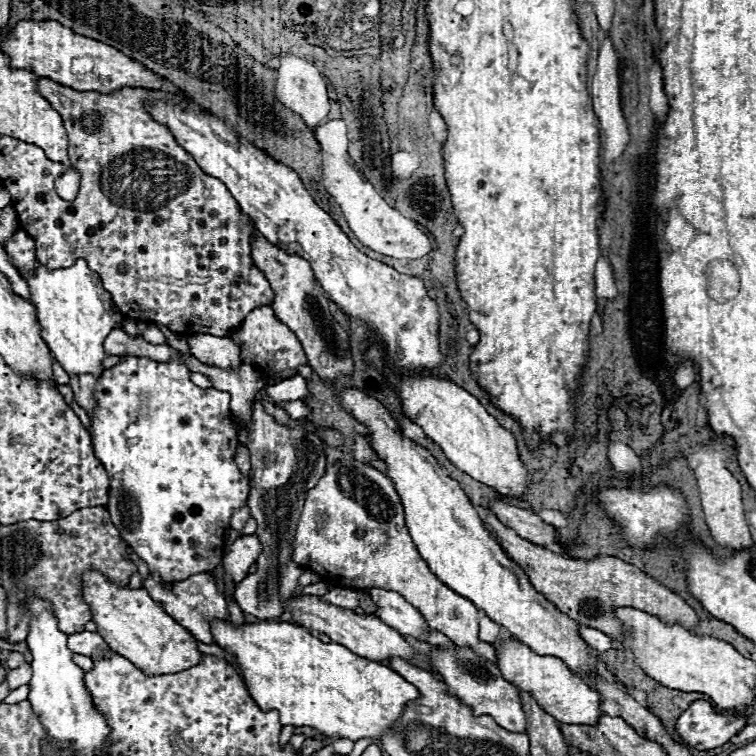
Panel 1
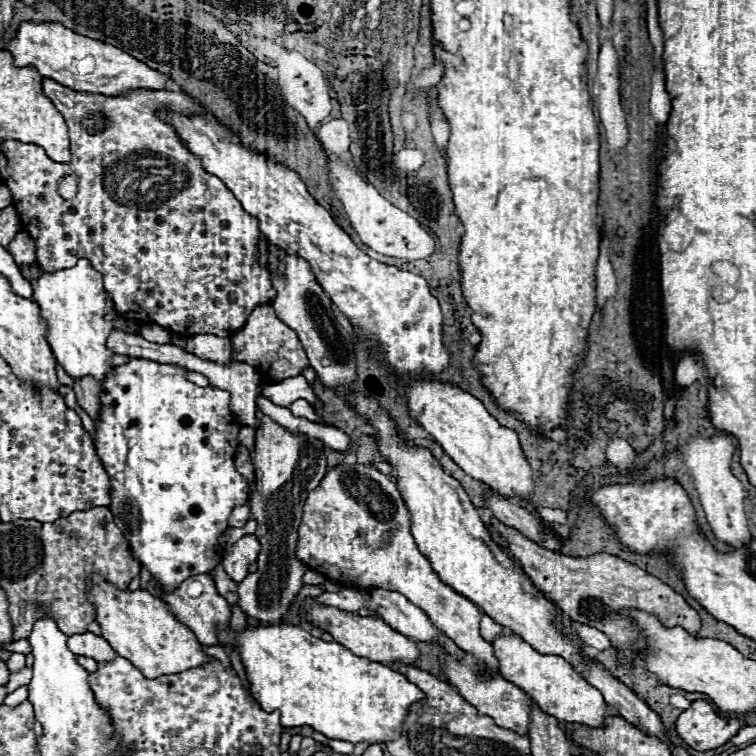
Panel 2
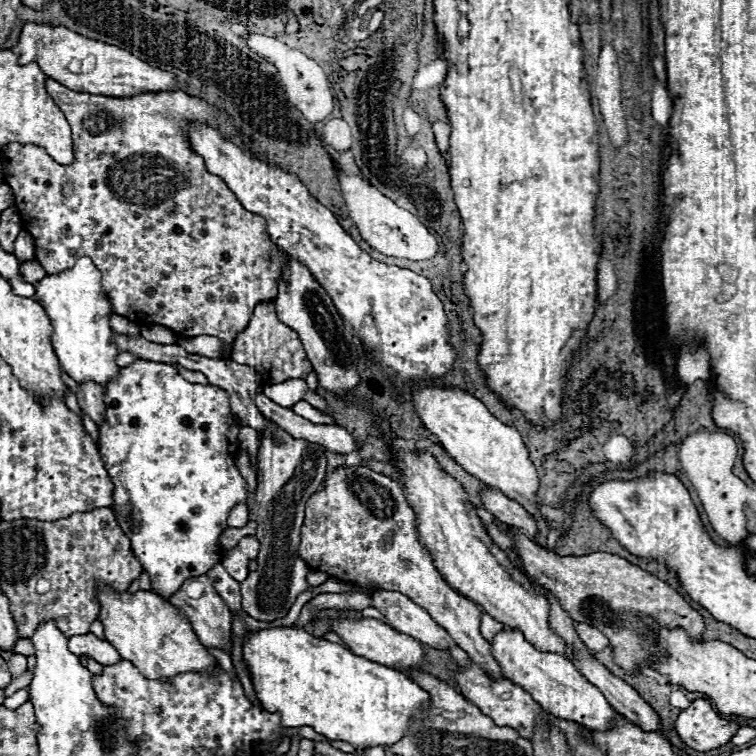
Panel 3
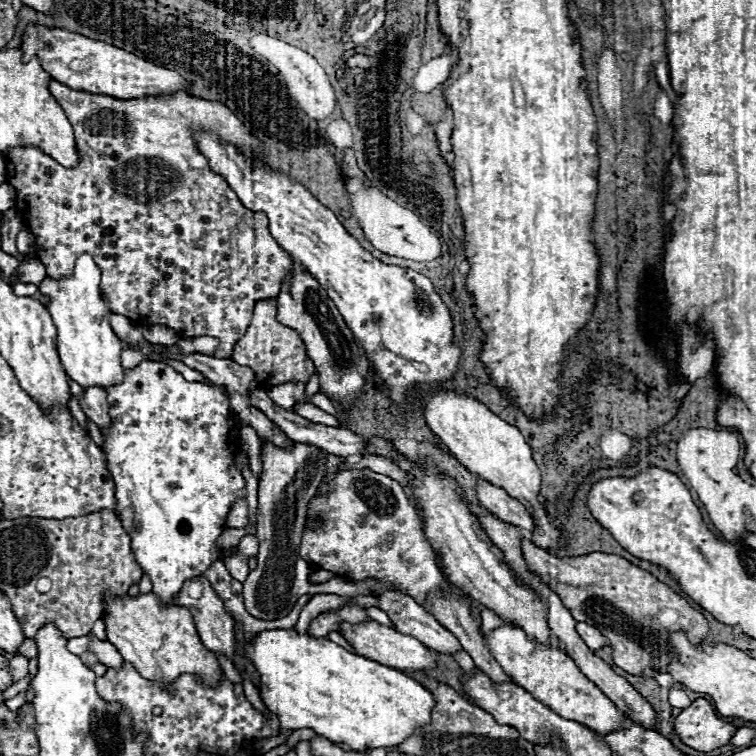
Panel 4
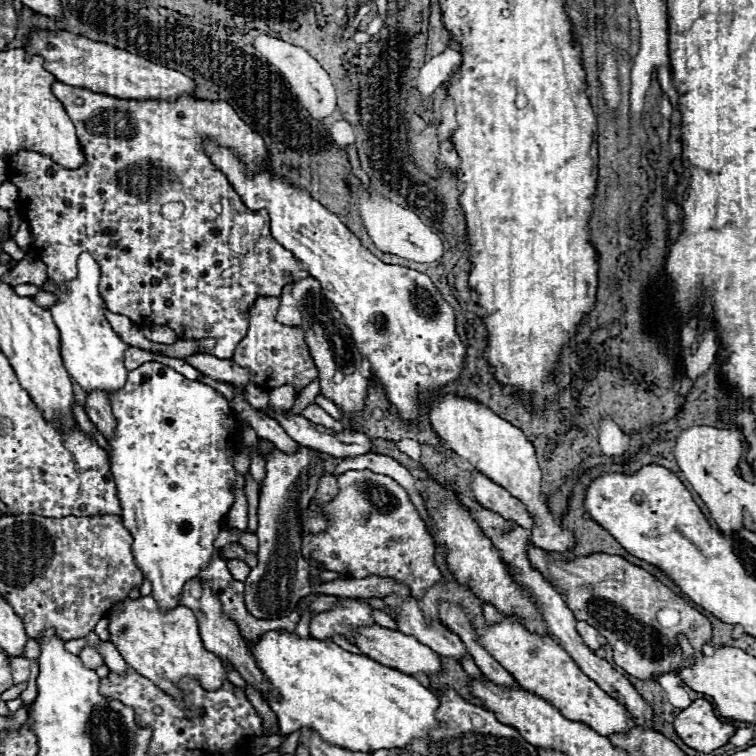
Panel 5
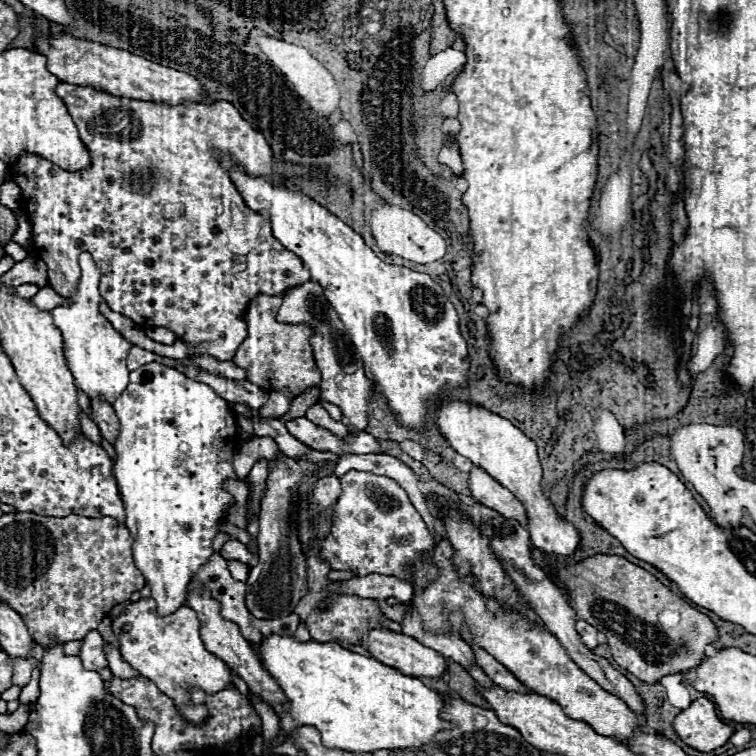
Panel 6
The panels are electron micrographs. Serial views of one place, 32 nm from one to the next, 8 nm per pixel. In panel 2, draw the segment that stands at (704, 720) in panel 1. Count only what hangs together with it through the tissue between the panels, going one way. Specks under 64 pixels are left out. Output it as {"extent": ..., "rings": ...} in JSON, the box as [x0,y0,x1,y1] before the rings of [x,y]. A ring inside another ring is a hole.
{"extent":[676,700,744,750],"rings":[[[696,700],[688,710],[684,710],[676,720],[676,730],[680,738],[694,750],[714,750],[726,744],[738,730],[744,726],[744,720],[720,716],[712,710],[706,700]]]}

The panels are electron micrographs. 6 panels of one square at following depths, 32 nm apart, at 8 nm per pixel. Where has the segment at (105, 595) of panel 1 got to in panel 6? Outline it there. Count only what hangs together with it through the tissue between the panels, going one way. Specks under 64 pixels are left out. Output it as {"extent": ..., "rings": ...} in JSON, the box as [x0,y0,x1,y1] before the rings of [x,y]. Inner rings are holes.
{"extent":[112,598,232,722],"rings":[[[152,598],[128,602],[126,608],[112,618],[112,632],[120,642],[122,658],[144,678],[152,680],[164,694],[174,698],[188,722],[202,722],[208,716],[204,704],[190,704],[190,686],[198,686],[204,692],[220,692],[232,684],[230,668],[204,648],[200,640],[200,622],[196,612],[188,606],[180,606],[172,614],[160,616]]]}

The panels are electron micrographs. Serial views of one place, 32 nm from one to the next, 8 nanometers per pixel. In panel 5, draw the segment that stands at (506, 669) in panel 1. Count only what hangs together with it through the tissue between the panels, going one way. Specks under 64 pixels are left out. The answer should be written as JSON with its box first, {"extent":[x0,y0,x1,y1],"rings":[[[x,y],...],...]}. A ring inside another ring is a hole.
{"extent":[418,548,636,736],"rings":[[[436,548],[436,564],[442,572],[442,582],[436,584],[434,588],[430,588],[424,594],[424,598],[418,600],[422,612],[428,618],[432,618],[434,622],[440,622],[438,612],[436,612],[438,600],[450,600],[450,602],[462,604],[466,608],[470,620],[474,622],[476,634],[480,636],[480,644],[486,646],[486,650],[506,668],[506,672],[510,672],[514,676],[514,680],[518,680],[518,684],[524,690],[534,692],[536,696],[542,696],[542,700],[554,704],[554,708],[558,708],[562,712],[562,716],[590,724],[590,728],[594,728],[602,736],[610,736],[610,734],[616,734],[616,732],[628,732],[632,726],[636,726],[636,722],[628,714],[628,710],[624,706],[620,706],[614,698],[610,698],[606,692],[602,692],[598,688],[598,684],[594,684],[574,664],[574,660],[570,660],[566,650],[560,648],[560,644],[556,644],[550,636],[540,638],[536,634],[526,632],[524,626],[518,624],[516,618],[502,618],[498,624],[488,628],[484,624],[484,616],[482,616],[482,602],[466,586],[460,586],[460,584],[454,582],[452,574],[446,568],[444,556],[446,556],[444,548]]]}

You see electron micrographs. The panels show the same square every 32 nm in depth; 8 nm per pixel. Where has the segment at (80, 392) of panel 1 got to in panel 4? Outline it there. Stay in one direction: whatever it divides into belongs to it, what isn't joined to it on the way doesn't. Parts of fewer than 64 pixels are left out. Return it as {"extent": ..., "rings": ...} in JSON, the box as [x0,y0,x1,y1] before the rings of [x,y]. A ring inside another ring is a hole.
{"extent":[80,386,110,428],"rings":[[[88,386],[84,388],[84,394],[80,398],[80,406],[84,414],[98,426],[98,428],[108,428],[110,426],[110,416],[108,416],[108,402],[106,402],[106,390],[98,386]]]}

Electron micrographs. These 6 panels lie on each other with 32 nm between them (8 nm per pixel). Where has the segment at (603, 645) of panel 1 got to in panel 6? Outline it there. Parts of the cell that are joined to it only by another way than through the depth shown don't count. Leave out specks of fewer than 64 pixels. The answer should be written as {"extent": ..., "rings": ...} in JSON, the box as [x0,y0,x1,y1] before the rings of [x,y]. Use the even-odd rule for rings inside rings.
{"extent":[576,620,600,650],"rings":[[[578,620],[576,622],[576,630],[578,630],[578,634],[582,636],[582,642],[590,648],[590,650],[594,650],[600,642],[598,642],[598,630],[594,628],[594,626],[590,626],[588,622],[584,622],[584,620]]]}

